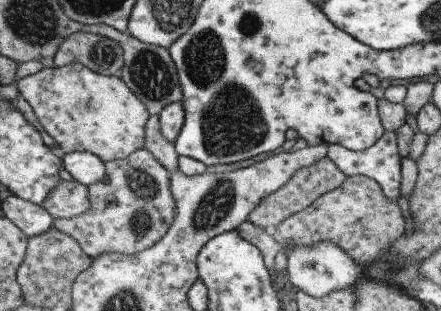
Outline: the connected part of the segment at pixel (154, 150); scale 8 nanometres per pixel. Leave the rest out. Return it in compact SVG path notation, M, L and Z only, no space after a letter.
M157 114L150 115L144 125L145 145L144 149L167 170L172 176L177 170L177 154L173 143L166 141L160 134L159 118Z

